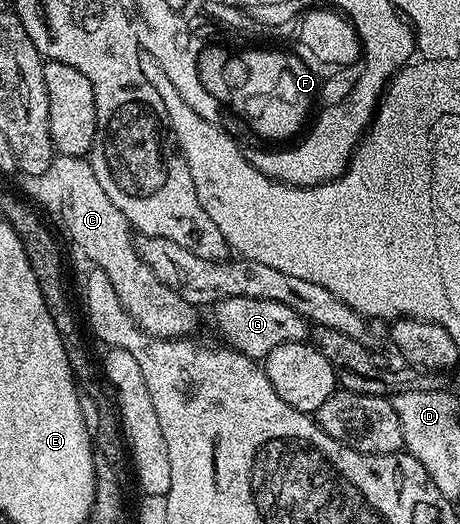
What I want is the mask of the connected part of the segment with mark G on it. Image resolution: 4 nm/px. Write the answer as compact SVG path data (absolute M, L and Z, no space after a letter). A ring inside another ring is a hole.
M249 296L222 298L211 305L210 312L216 319L217 330L228 339L225 341L236 351L246 354L257 362L263 361L264 357L270 354L270 350L274 350L274 346L290 342L302 344L310 336L310 325L307 320L302 319L294 310L290 310L290 306L266 298Z

